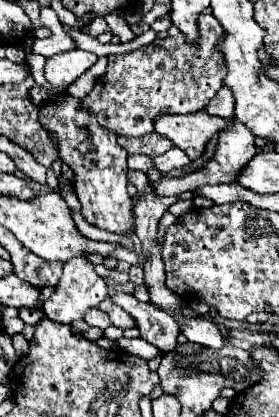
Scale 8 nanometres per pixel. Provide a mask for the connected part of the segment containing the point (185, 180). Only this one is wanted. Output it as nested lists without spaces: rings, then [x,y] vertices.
[[[234,120],[234,126],[230,126],[230,130],[222,130],[222,134],[218,134],[218,146],[214,156],[204,164],[204,168],[194,170],[192,174],[184,174],[184,176],[164,176],[160,182],[150,182],[152,190],[158,196],[178,196],[182,192],[194,190],[196,186],[204,186],[204,184],[230,184],[236,182],[240,170],[250,162],[250,158],[256,154],[256,146],[254,146],[254,134],[250,132],[248,126],[242,126],[242,122]]]

